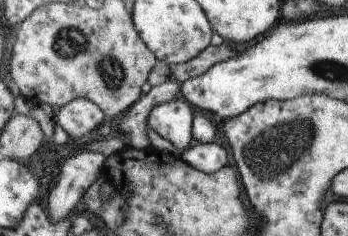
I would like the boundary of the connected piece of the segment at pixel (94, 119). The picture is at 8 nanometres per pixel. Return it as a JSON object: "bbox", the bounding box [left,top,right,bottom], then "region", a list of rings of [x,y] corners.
{"bbox":[54,98,104,139],"region":[[[74,98],[63,105],[54,116],[59,125],[72,139],[88,137],[90,131],[102,124],[104,114],[92,101],[84,98]]]}

